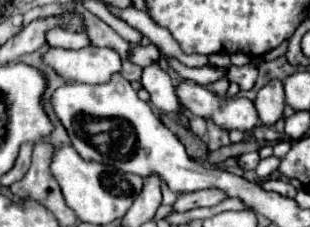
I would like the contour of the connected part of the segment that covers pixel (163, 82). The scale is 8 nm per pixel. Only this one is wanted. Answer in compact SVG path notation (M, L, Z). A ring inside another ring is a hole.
M158 64L144 68L142 86L148 90L150 102L158 110L162 110L164 114L170 114L170 116L182 114L182 106L180 106L180 100L174 92L174 84L172 84L170 76L164 70L160 70Z

